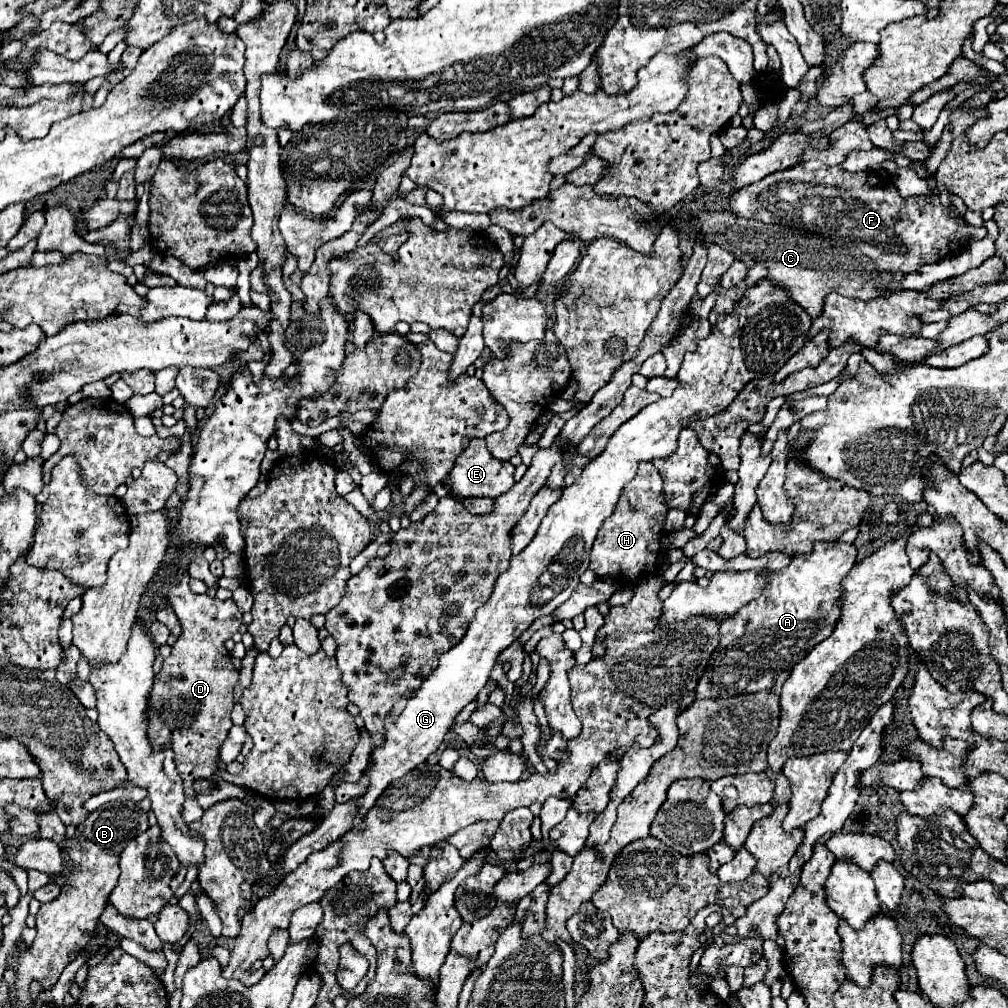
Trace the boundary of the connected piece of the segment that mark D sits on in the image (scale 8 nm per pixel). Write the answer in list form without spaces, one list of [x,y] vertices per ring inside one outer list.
[[[188,575],[172,587],[168,601],[182,623],[182,635],[172,645],[172,653],[164,659],[162,671],[154,677],[148,695],[148,741],[152,749],[172,749],[174,763],[184,783],[184,795],[196,797],[194,781],[210,777],[216,771],[220,745],[232,729],[230,711],[234,707],[232,689],[238,681],[238,671],[232,667],[226,641],[240,629],[242,611],[238,605],[196,595],[188,587]]]

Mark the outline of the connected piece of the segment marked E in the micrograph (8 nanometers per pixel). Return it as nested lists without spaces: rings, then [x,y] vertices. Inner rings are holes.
[[[472,439],[450,471],[452,491],[458,497],[500,497],[514,485],[514,465],[494,459],[482,439]]]

